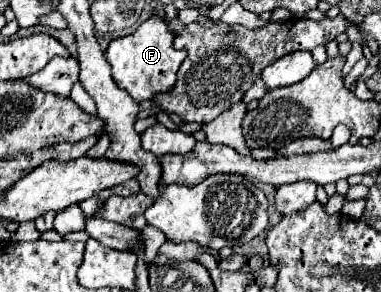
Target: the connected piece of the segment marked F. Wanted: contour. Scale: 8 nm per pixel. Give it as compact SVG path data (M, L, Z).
M161 17L147 19L135 33L127 37L113 39L105 57L111 65L113 79L117 87L125 89L137 103L153 101L159 93L169 93L177 83L177 69L185 61L185 51L173 47L173 33L167 29L167 23Z

